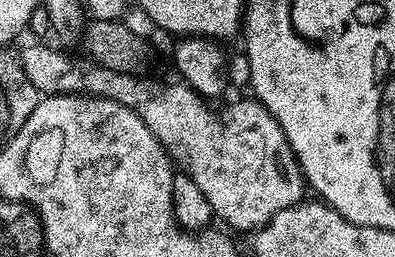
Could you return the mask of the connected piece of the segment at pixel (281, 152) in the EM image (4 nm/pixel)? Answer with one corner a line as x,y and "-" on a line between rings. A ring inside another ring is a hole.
32,42
23,52
20,52
20,59
22,62
22,69
28,74
28,78
32,82
32,86
38,88
39,93
48,96
65,96
67,94
85,94
87,96
102,96
106,100
115,100
124,106
128,106
141,118
144,126
148,126
148,130
152,130
152,134
158,141
161,142
163,148
171,157
174,156
182,163
181,171
192,178
193,182
203,191
204,197
208,198
211,203
211,210
213,215
219,220
222,219
224,223
231,224
234,228
250,228
249,230
257,230
262,228
275,214
285,208
291,208
293,204
303,203
304,196
302,196
302,188
304,189
304,177
302,168
298,164
298,157
294,155
292,146
288,142
288,138
284,134
282,127
276,122
276,118
271,114
267,108
257,98
249,98
250,100
238,100
230,109
227,110
223,116
217,116
212,109
209,108
207,101
199,96
189,84
185,82
177,82
178,84
157,84
154,80
137,80
140,79
137,75
130,75
128,73
117,73
116,70
110,70
99,67
98,64
87,62
85,59
73,60
66,52
61,52
58,48
49,48
46,42

